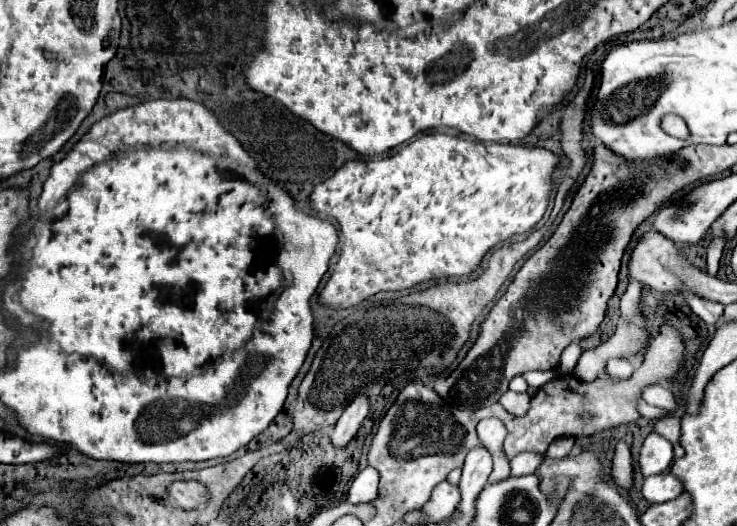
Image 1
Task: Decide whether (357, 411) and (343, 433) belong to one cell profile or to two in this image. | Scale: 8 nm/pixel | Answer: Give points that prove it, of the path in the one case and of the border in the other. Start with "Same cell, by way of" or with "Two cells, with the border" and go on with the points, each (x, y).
Same cell, by way of (345, 420)

